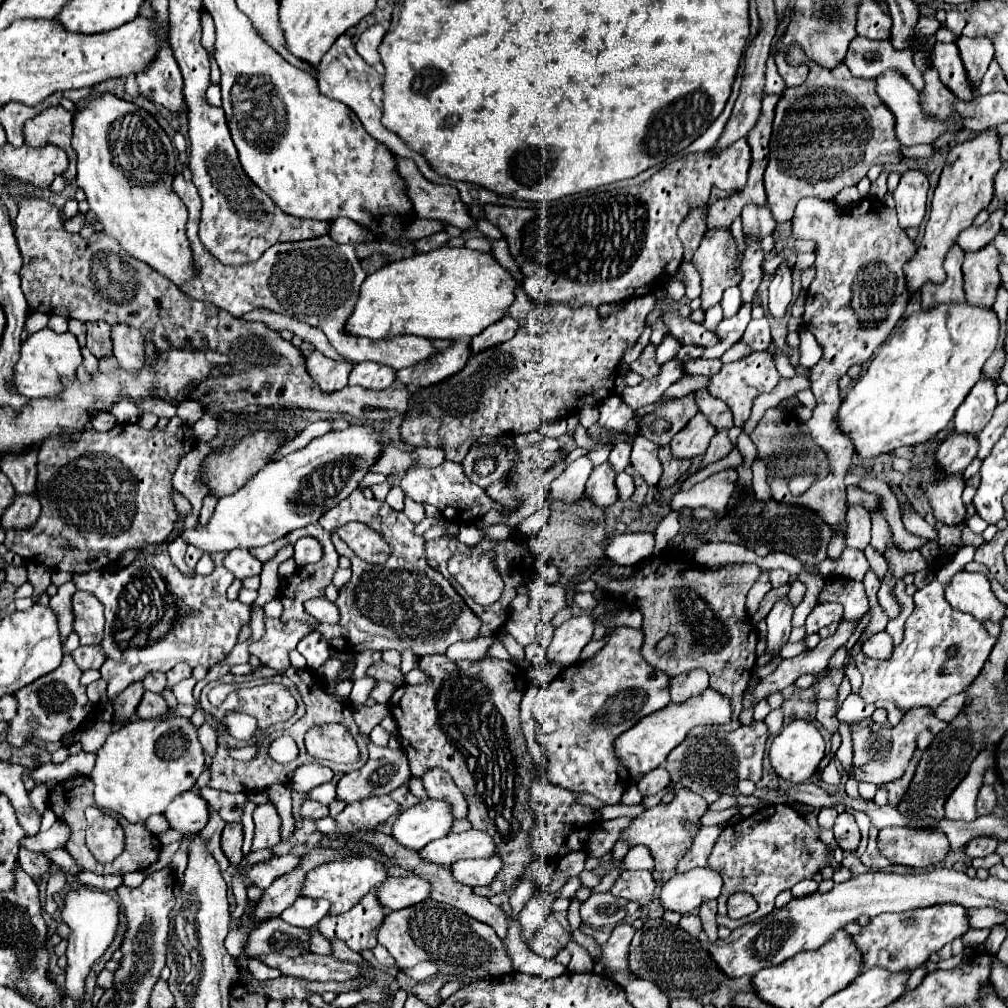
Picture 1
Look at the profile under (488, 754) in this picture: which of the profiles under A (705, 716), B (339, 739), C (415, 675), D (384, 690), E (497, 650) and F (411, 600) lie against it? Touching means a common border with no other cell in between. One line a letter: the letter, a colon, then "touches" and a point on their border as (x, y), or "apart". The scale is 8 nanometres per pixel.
A: apart
B: apart
C: touches (420, 683)
D: touches (391, 695)
E: touches (497, 658)
F: touches (431, 654)

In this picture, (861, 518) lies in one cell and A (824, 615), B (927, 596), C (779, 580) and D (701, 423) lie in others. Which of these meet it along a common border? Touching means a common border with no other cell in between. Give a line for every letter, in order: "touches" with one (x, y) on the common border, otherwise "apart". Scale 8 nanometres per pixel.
A: apart
B: apart
C: apart
D: apart

